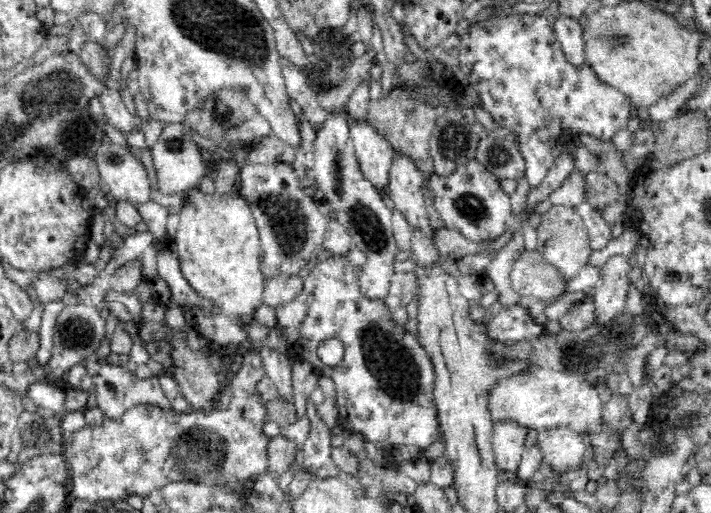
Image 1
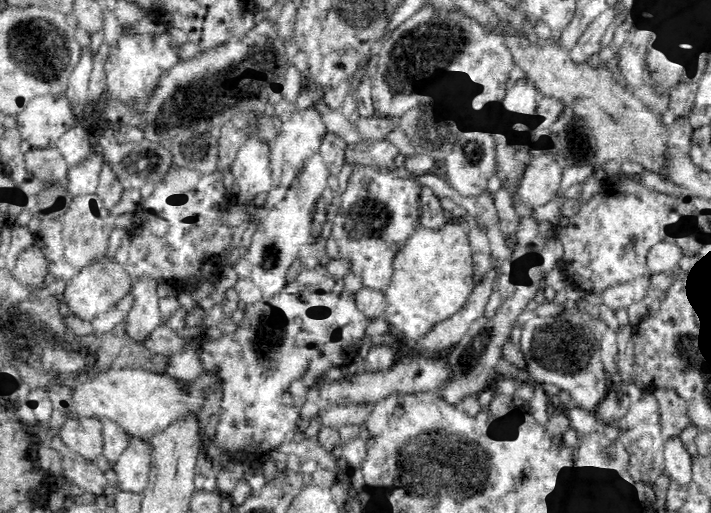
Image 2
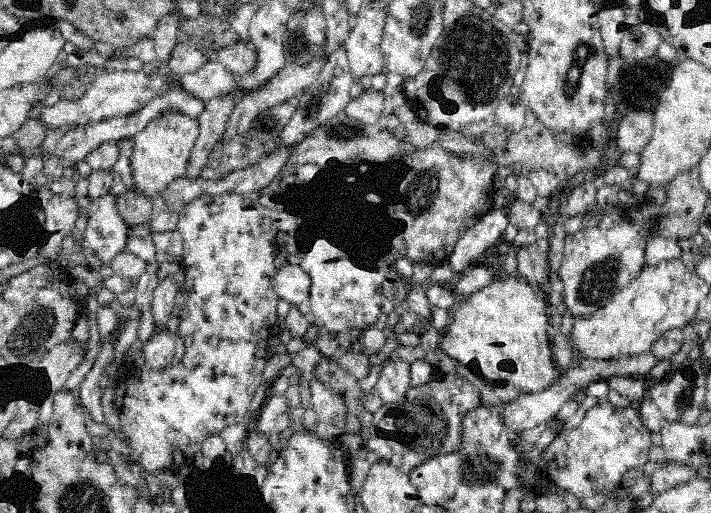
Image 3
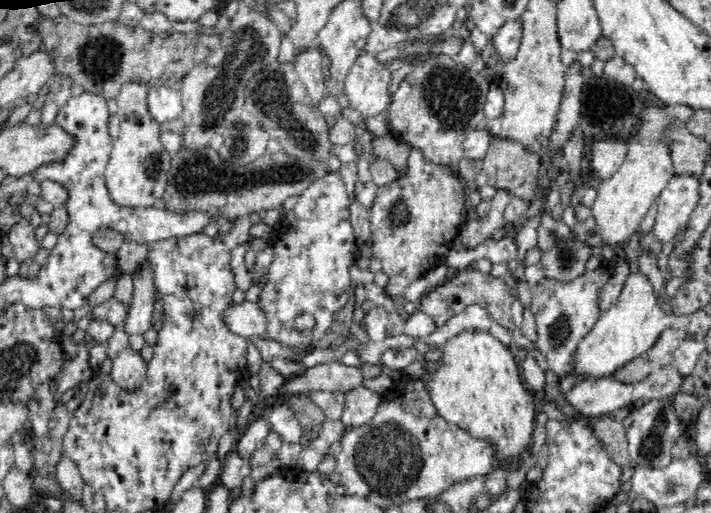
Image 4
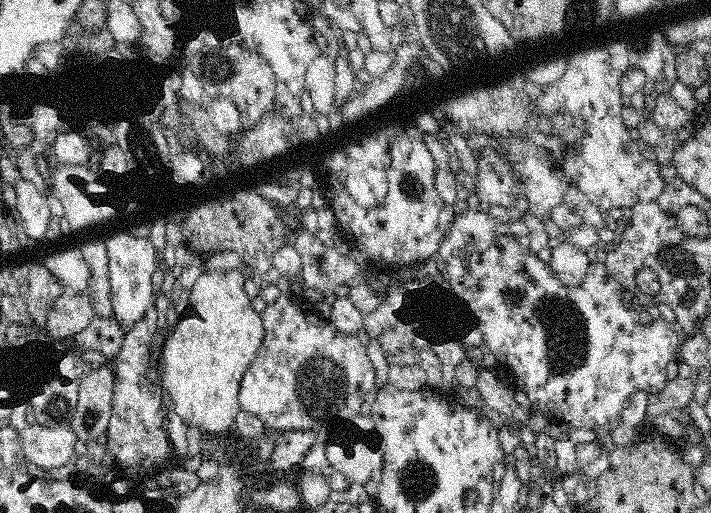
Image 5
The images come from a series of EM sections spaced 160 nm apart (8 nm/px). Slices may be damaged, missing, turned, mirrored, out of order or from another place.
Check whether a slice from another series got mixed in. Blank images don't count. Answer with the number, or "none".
none

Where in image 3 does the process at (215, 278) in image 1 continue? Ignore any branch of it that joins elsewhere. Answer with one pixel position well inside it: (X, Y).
(501, 331)

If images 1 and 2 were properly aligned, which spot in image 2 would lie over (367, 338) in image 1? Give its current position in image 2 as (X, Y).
(281, 346)

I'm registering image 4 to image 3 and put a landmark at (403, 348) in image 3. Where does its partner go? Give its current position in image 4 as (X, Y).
(372, 382)

